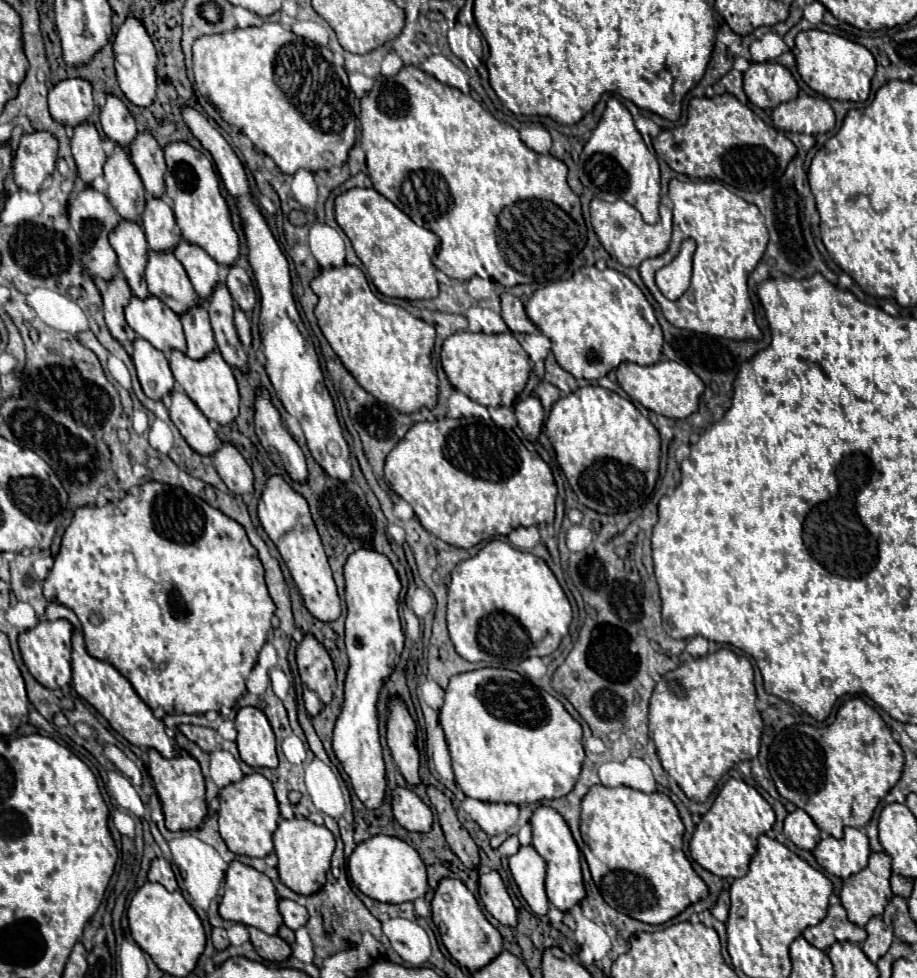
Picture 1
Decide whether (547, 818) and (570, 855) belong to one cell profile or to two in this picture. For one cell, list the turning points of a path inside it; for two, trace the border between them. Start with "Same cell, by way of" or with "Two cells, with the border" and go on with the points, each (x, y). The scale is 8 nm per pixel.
Same cell, by way of (568, 844)

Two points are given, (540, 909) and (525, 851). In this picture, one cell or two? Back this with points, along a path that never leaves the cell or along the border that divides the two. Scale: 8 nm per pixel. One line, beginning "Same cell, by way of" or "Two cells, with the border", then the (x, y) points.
Same cell, by way of (534, 880)

